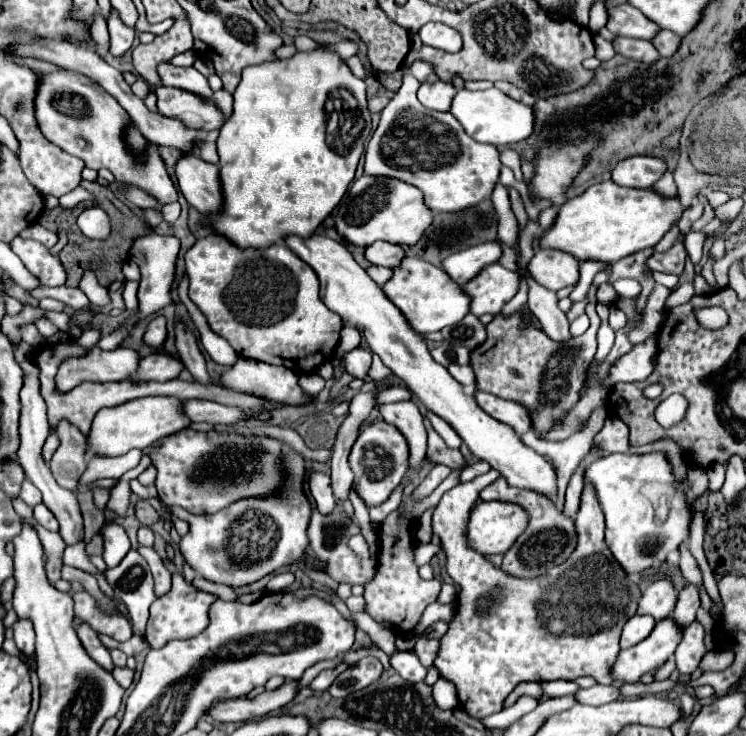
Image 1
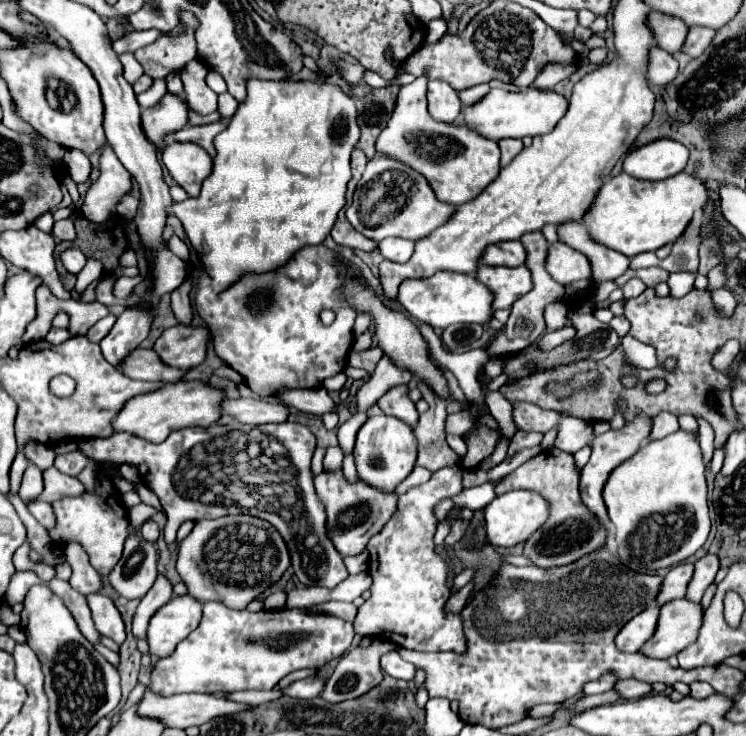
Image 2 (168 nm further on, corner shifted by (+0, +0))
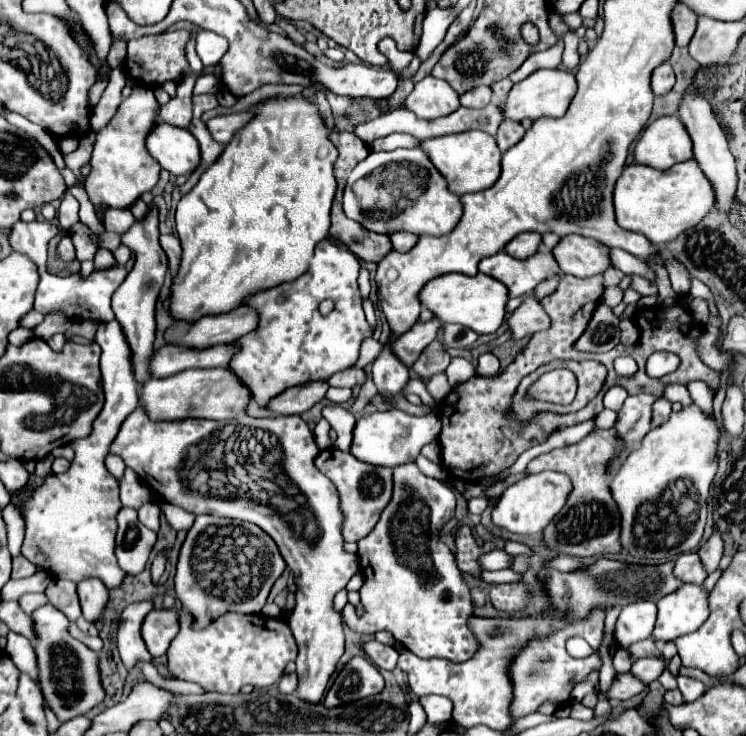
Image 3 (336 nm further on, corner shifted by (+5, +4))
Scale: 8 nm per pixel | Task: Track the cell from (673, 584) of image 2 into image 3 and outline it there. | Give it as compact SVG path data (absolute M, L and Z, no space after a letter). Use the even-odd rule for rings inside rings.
M697 552L681 554L673 566L673 574L675 574L675 578L679 578L685 584L703 584L705 576L707 576L707 572L701 568Z

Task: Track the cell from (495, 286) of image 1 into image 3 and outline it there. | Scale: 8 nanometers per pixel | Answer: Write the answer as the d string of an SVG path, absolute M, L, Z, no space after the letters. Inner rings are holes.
M497 252L479 262L479 272L505 284L509 288L509 298L533 292L533 288L549 274L561 274L549 252L535 252L525 260L515 260L505 252Z

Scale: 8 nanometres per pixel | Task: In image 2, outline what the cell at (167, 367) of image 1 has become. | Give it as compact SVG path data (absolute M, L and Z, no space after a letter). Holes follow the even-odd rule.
M176 324L156 340L154 350L168 366L190 370L204 362L210 340L212 334L206 326Z

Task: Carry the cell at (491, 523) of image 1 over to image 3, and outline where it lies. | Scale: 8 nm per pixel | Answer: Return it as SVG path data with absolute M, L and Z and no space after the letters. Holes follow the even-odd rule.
M539 472L533 476L525 476L519 482L511 484L495 502L491 520L497 528L503 528L513 534L539 534L553 516L563 508L569 494L569 478L557 472Z

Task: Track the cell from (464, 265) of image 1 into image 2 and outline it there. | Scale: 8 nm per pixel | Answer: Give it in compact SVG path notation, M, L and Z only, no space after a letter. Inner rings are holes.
M520 240L500 242L486 248L480 264L488 266L522 266L526 262L526 250Z

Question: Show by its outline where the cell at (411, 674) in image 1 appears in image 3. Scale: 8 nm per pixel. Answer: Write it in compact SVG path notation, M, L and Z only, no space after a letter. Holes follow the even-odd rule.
M371 640L369 644L365 644L365 652L369 656L369 660L377 666L377 668L383 668L383 670L393 670L397 666L397 650L393 646L385 646L385 644L379 644L375 640Z

